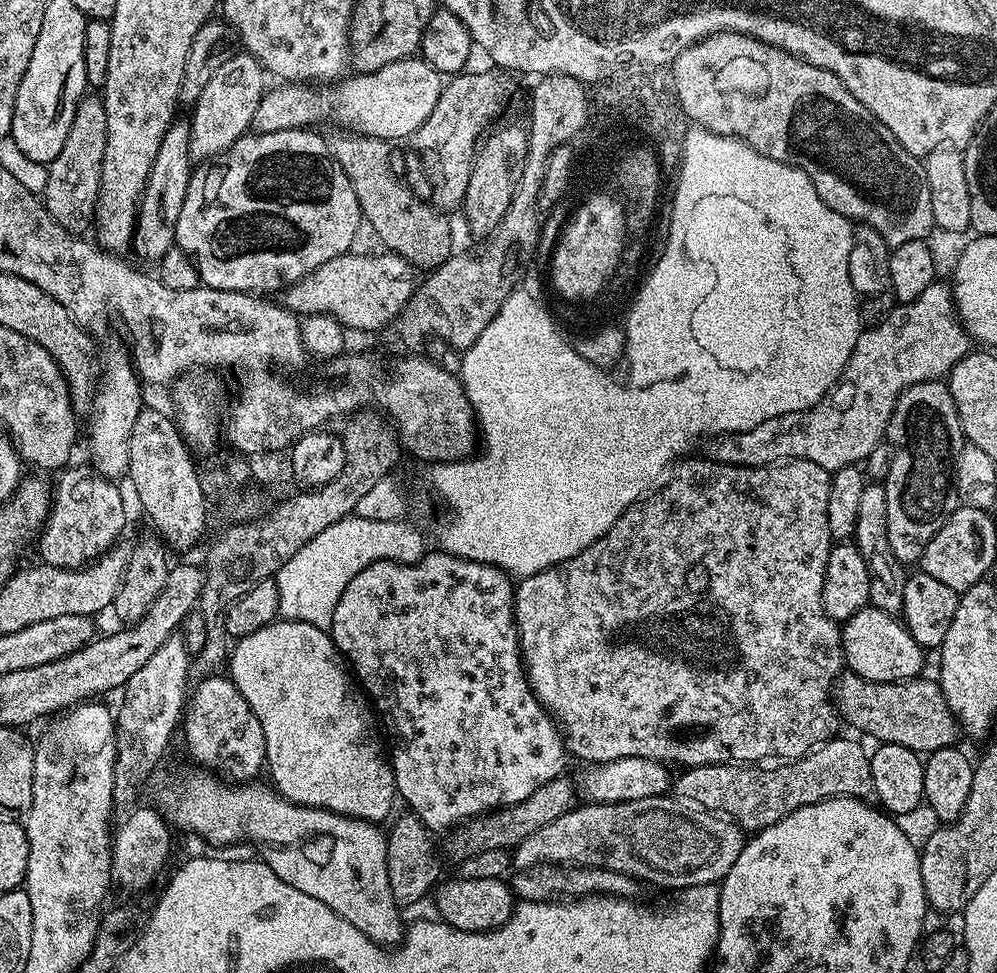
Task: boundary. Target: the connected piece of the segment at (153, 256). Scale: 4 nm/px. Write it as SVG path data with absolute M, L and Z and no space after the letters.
M187 119L173 120L162 138L162 146L158 146L154 166L150 166L146 186L140 196L140 208L136 212L136 233L132 235L132 248L144 260L159 262L176 243L178 214L182 214L182 202L186 202L186 190L194 171L190 150L191 129Z

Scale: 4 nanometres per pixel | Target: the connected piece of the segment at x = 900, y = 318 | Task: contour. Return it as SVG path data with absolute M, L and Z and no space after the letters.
M940 283L926 286L914 302L897 303L883 319L865 327L854 346L854 354L850 354L850 362L846 362L840 375L839 384L835 384L812 408L770 418L745 432L709 439L707 455L718 464L738 464L742 468L766 468L769 464L790 460L809 460L830 474L851 464L859 465L867 461L869 454L885 439L888 423L896 412L901 394L915 384L947 377L953 366L970 351L968 331L956 315L956 299L952 297L951 283Z

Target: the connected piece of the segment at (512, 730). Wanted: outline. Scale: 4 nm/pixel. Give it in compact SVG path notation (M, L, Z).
M443 550L435 551L429 551L416 564L403 564L397 560L379 560L366 566L358 574L354 574L354 578L350 578L350 586L346 586L346 590L342 590L342 598L338 598L330 635L336 647L340 649L340 655L350 665L355 679L370 697L382 721L386 744L390 749L392 777L396 783L399 799L405 800L412 807L409 808L411 815L420 819L428 827L429 832L444 834L463 824L465 820L522 802L530 798L534 790L556 779L565 771L566 741L557 721L541 704L528 684L528 674L524 671L524 657L520 655L520 635L516 633L513 577L489 564L458 558Z

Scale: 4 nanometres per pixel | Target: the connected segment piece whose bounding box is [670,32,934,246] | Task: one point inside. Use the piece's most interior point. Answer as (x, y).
(788, 109)

